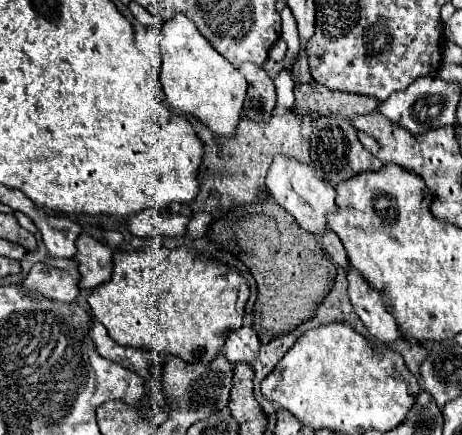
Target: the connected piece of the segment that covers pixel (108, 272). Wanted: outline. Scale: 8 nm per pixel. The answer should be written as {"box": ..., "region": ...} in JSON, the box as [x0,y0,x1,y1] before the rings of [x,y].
{"box":[76,235,112,289],"region":[[[80,235],[76,239],[76,257],[78,269],[80,269],[80,289],[94,289],[100,283],[110,281],[112,277],[112,249],[106,243],[100,243],[98,239],[90,235]]]}

